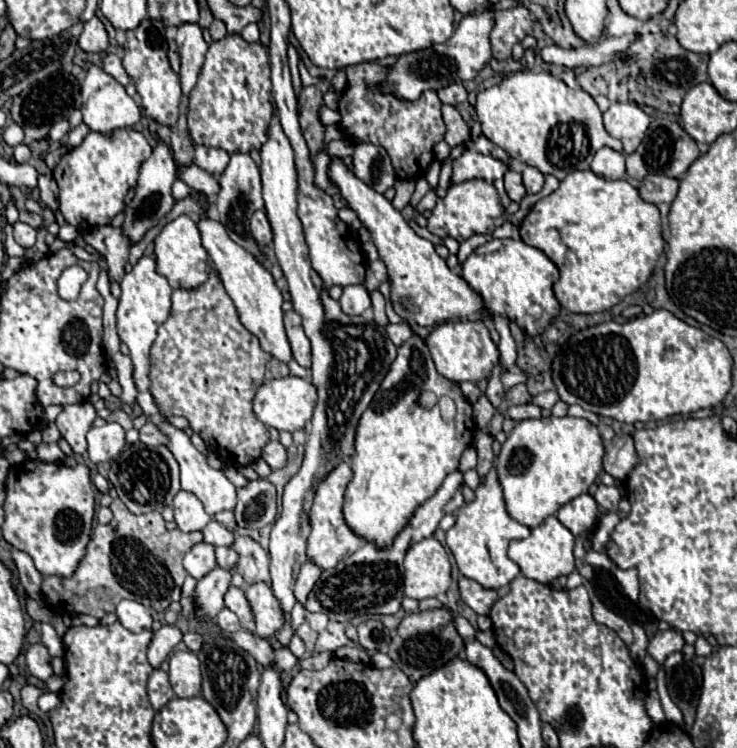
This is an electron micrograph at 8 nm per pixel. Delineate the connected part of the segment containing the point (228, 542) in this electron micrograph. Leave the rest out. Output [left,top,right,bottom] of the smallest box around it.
[203,520,235,546]

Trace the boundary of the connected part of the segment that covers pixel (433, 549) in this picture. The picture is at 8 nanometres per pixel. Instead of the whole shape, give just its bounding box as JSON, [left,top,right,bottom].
[405,536,451,600]

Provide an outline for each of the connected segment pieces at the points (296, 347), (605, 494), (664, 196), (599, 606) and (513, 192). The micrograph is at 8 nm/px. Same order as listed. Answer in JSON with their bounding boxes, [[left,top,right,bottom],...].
[[283,310,311,368],[595,484,621,512],[639,174,679,204],[591,594,633,646],[505,170,525,202]]

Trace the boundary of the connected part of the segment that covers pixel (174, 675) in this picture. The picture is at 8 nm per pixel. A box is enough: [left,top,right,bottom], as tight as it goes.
[169,652,201,698]

